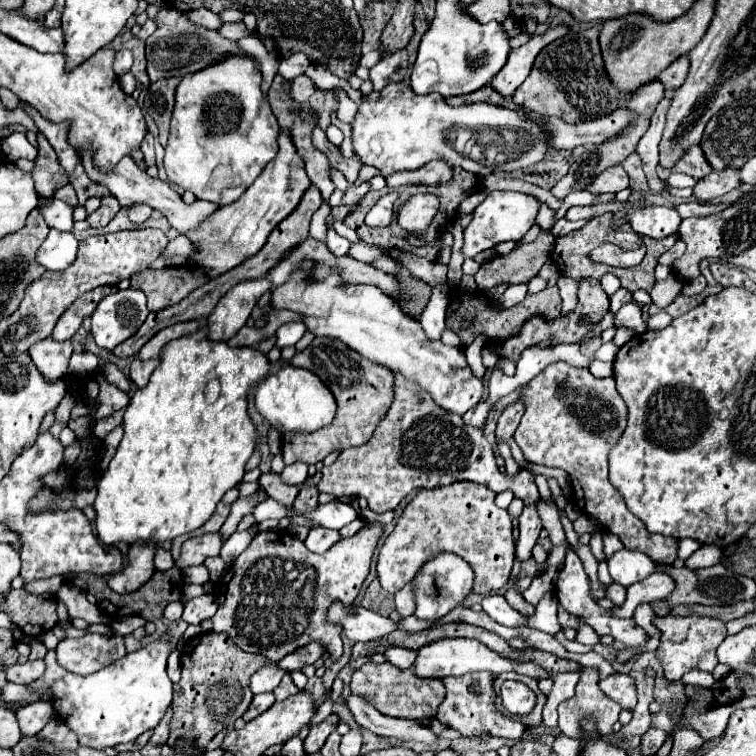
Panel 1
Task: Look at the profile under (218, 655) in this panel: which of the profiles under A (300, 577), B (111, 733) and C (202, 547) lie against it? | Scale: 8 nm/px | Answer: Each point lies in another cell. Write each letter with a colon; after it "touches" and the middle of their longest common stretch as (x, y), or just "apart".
A: touches (243, 648)
B: touches (172, 694)
C: apart

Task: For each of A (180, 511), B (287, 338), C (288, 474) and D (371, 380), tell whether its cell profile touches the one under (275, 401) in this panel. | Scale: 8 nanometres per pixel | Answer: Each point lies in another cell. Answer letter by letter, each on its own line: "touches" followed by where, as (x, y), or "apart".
A: touches (258, 383)
B: apart
C: apart
D: touches (330, 392)

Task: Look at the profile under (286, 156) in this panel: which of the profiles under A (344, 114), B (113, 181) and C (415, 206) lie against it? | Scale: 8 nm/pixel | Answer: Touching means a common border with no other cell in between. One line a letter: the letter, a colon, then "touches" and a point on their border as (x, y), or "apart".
A: apart
B: touches (204, 221)
C: apart

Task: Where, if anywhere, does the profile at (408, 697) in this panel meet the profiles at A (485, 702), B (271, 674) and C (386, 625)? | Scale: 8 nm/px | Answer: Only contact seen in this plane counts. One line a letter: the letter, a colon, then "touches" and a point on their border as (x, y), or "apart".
A: touches (443, 698)
B: apart
C: apart

